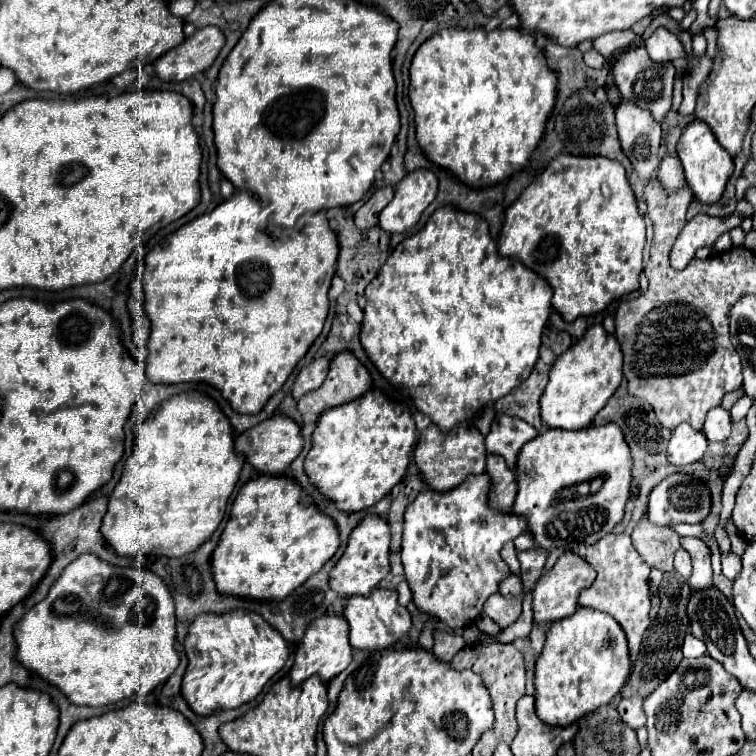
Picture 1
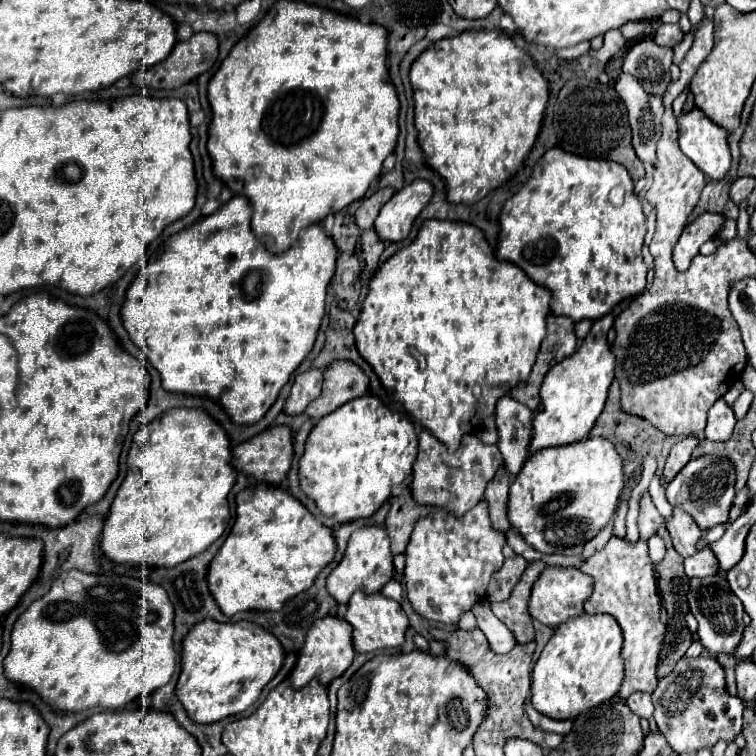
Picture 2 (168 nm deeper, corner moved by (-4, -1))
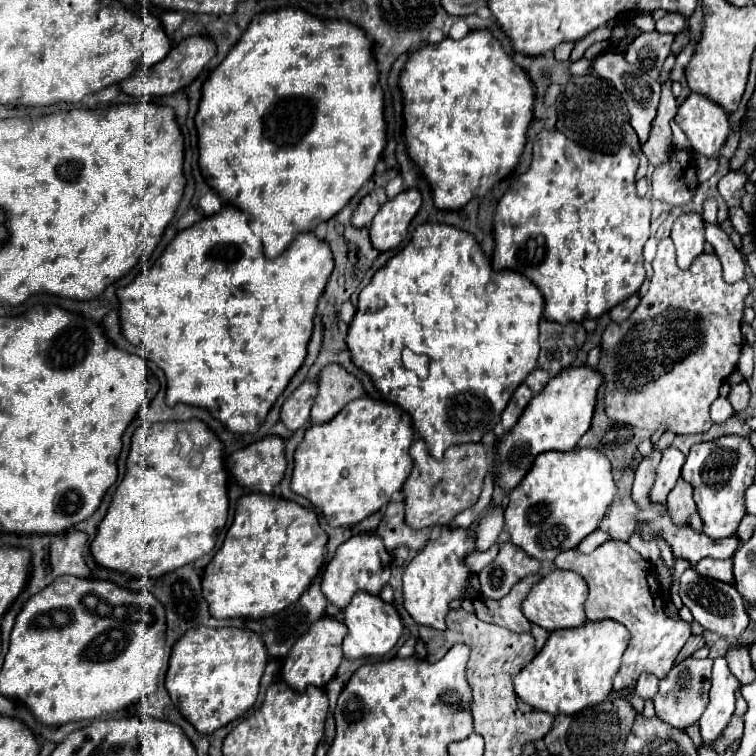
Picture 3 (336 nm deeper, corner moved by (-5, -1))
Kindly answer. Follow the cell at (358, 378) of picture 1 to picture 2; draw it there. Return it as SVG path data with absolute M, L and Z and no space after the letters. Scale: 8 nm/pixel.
M334 361L324 371L322 395L306 407L306 415L312 419L322 419L350 399L368 393L368 377L362 369L350 361Z

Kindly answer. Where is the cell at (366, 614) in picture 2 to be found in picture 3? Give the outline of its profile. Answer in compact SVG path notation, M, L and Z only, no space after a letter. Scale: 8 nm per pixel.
M357 591L351 603L345 607L345 625L349 629L343 641L343 653L347 659L359 659L359 657L369 657L369 655L381 657L395 647L395 643L399 641L403 633L403 623L393 603L385 603L381 597L365 593L365 591Z

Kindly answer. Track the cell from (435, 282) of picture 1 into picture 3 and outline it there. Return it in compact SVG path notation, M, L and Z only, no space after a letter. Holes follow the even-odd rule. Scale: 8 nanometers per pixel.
M423 223L415 229L411 241L397 253L393 255L369 281L369 285L359 293L359 303L357 303L357 313L355 319L349 325L349 335L347 335L347 347L351 351L353 363L363 369L365 373L371 375L375 387L383 393L383 397L395 405L399 405L401 409L405 409L411 419L415 429L423 435L423 439L429 445L429 453L433 453L433 457L441 457L445 453L447 447L451 445L463 445L463 443L479 443L481 437L487 431L493 431L495 425L501 421L501 411L505 409L509 397L513 395L513 391L525 381L525 377L533 371L533 367L537 365L537 353L539 353L539 321L543 315L543 305L545 305L545 297L541 295L541 291L527 279L521 277L515 271L503 269L503 271L495 271L491 269L491 263L487 259L487 255L483 253L483 249L479 247L479 243L475 241L475 237L467 231L461 231L457 227L451 225L443 225L443 223ZM403 347L409 347L413 353L425 353L429 357L429 377L427 379L419 379L413 371L403 369L401 363L401 351Z

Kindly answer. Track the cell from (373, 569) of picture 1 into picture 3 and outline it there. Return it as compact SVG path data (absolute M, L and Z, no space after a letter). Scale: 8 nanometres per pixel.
M361 531L361 533L353 535L351 539L347 539L343 545L339 545L335 557L325 567L321 589L333 605L345 609L349 605L353 593L357 593L357 591L367 591L367 593L379 595L379 591L383 589L383 585L387 585L387 581L391 577L389 567L391 567L391 555L385 549L385 545L381 543L381 537L377 537L371 531Z

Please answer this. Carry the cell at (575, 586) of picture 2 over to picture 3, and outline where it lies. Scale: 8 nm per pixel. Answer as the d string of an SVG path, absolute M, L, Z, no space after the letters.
M555 569L549 575L545 575L537 585L533 585L533 589L529 591L527 599L523 601L523 615L547 629L547 631L555 631L561 627L581 627L585 623L585 601L587 601L587 583L583 581L581 575L573 573L573 571L565 571L565 569Z

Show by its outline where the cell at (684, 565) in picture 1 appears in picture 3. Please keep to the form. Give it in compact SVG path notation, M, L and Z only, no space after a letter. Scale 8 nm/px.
M701 559L699 563L693 565L693 569L703 575L703 577L711 577L711 579L719 579L719 581L729 581L733 583L733 563L731 559L725 561L717 561L717 559Z

